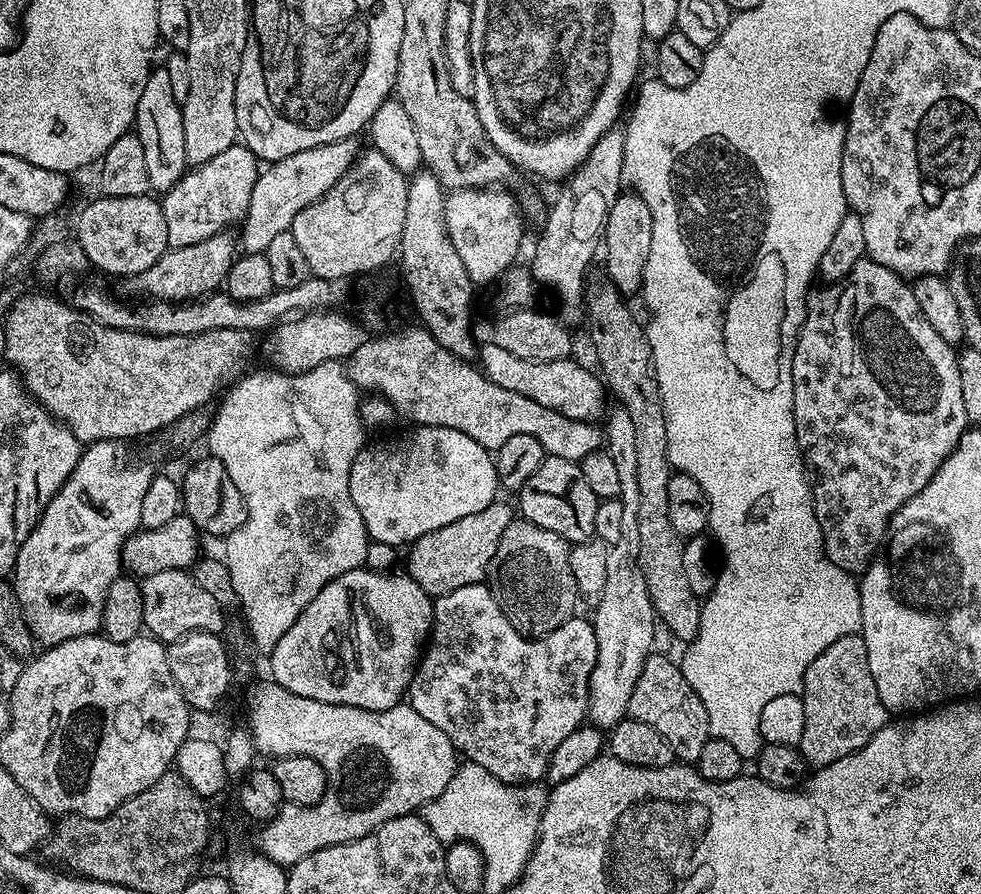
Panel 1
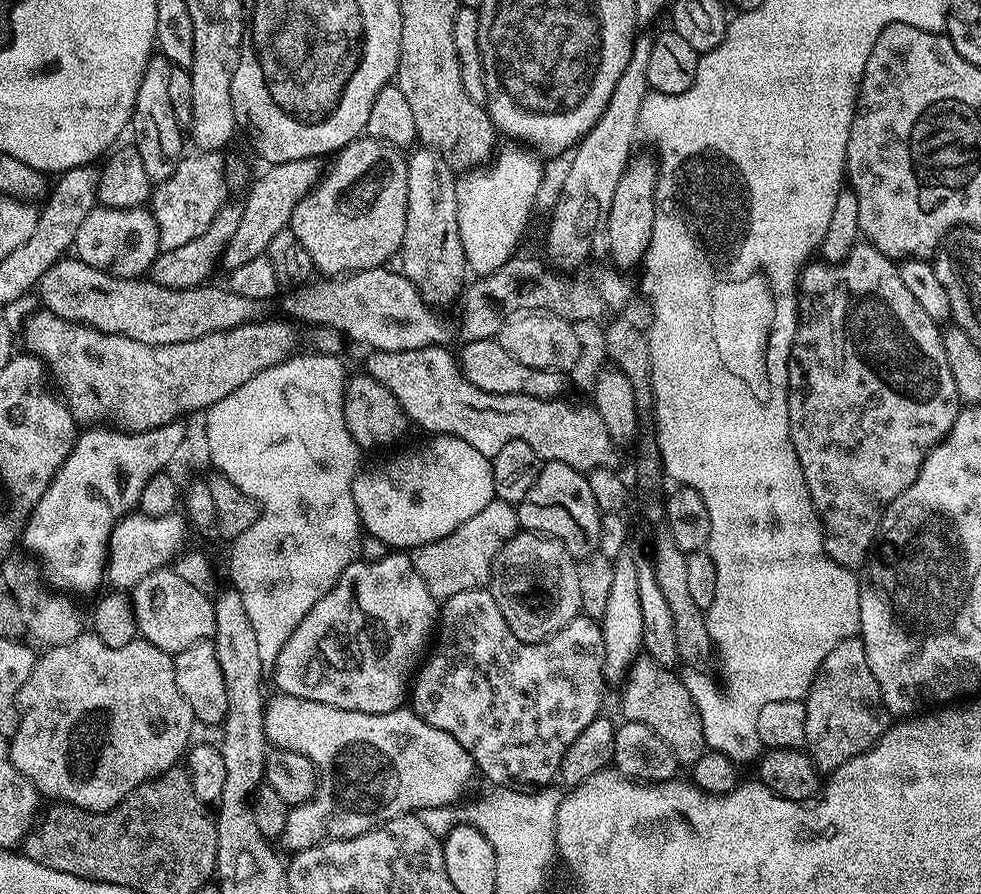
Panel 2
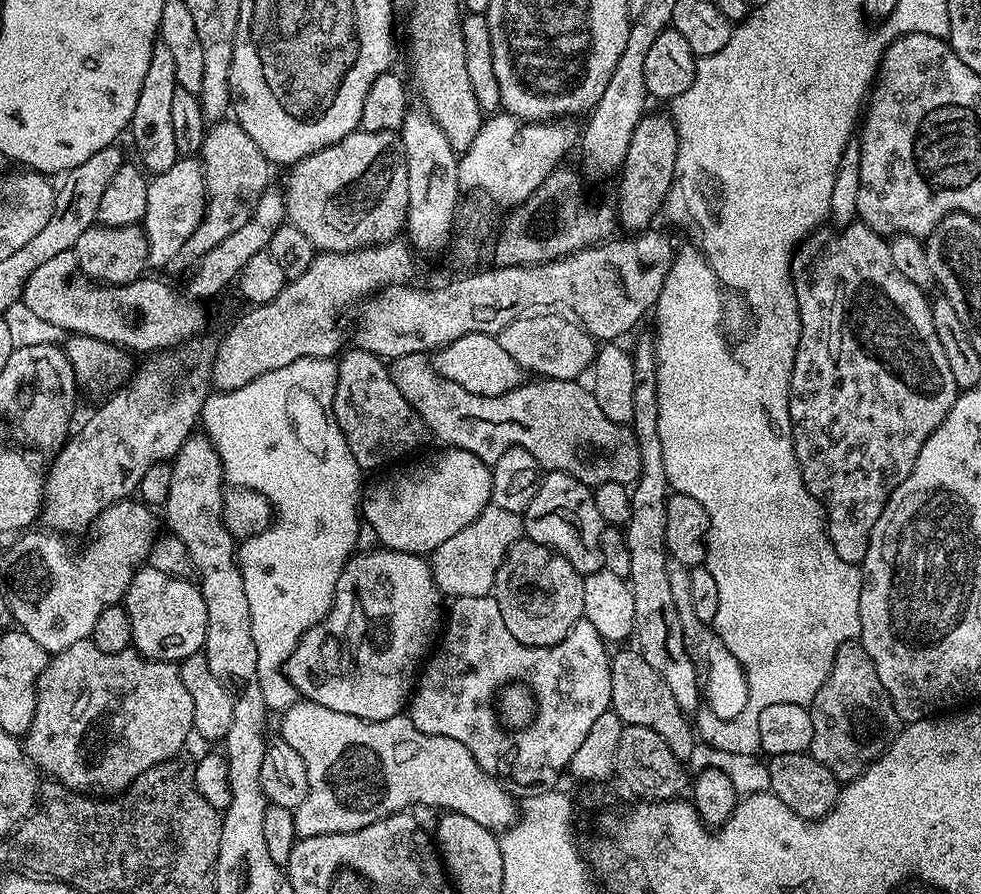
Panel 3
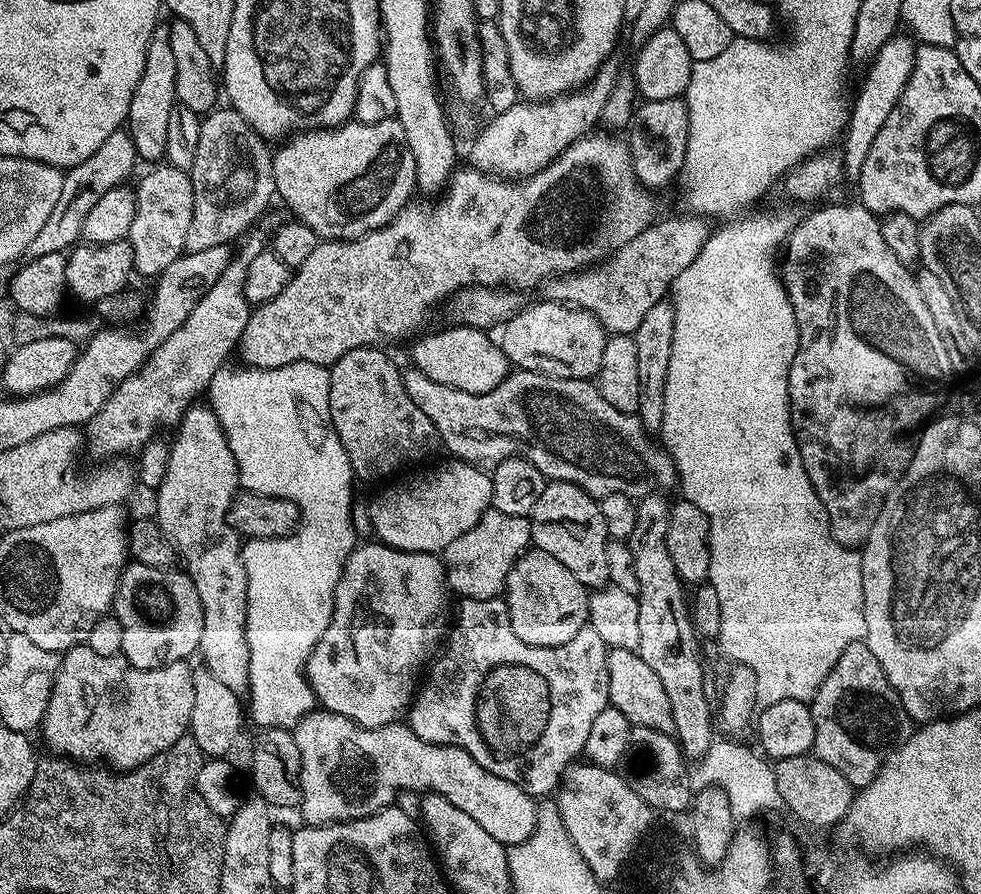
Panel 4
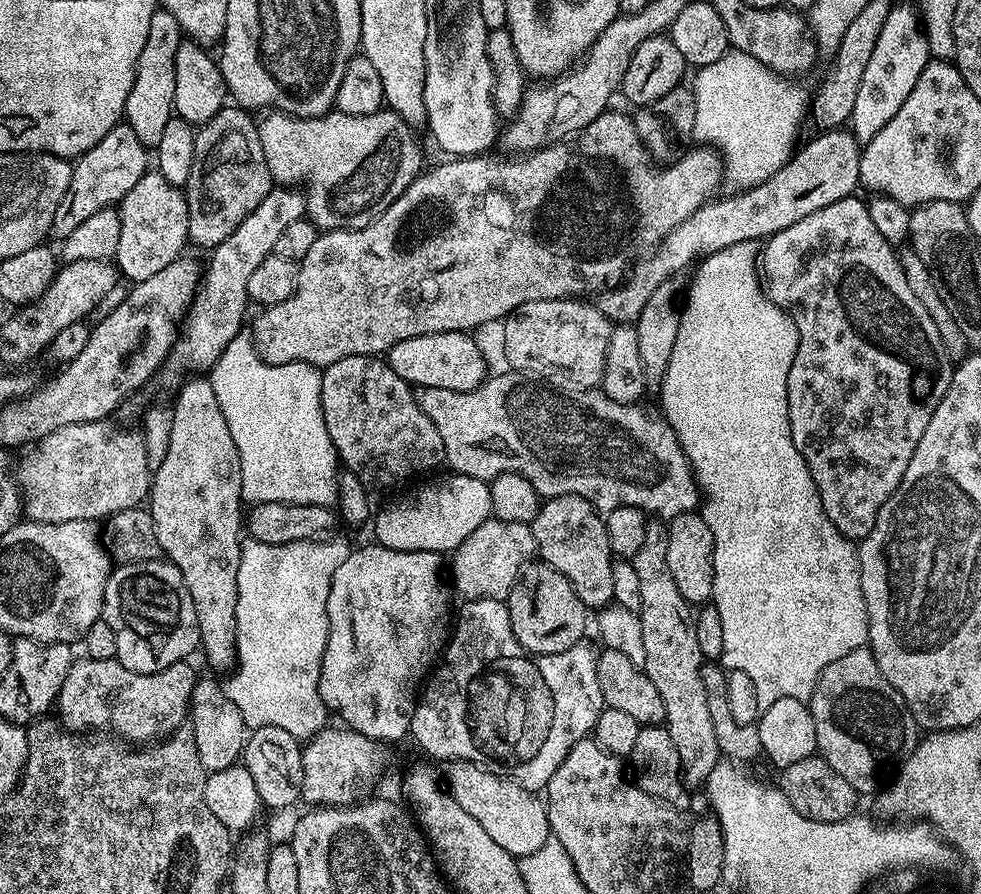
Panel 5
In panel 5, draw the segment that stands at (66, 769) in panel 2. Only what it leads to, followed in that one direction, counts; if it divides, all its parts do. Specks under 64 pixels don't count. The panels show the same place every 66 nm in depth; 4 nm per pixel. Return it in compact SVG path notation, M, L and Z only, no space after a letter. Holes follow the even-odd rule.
M73 659L55 703L60 708L58 719L69 732L107 730L136 746L163 740L189 719L192 691L198 679L198 673L190 665L188 660L179 660L166 670L138 674L126 670L117 659Z

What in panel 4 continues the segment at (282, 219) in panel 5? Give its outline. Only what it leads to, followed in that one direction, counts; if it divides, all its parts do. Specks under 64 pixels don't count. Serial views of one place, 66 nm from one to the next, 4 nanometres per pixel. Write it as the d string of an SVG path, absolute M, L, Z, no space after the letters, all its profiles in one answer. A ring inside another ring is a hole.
M256 226L251 229L239 241L238 247L235 249L232 261L226 266L226 270L222 270L222 278L218 278L218 282L214 282L214 286L210 286L210 290L206 290L206 294L202 294L202 298L198 302L198 306L194 306L194 310L190 310L190 318L186 318L186 322L182 322L182 326L178 330L174 330L174 334L170 334L170 338L166 338L166 342L162 342L162 346L158 346L150 354L150 358L146 358L146 362L134 374L130 374L130 378L126 378L114 390L114 394L110 394L110 398L106 398L106 402L102 406L102 410L98 410L98 414L94 414L86 423L86 452L92 456L108 456L104 458L124 458L133 452L139 453L140 450L157 435L156 428L168 428L179 424L180 419L184 417L184 411L191 406L197 398L203 397L208 390L208 384L214 378L216 371L225 367L228 355L237 351L240 339L242 338L242 330L246 330L246 322L248 321L248 313L250 305L246 298L246 270L250 266L250 262L254 262L254 258L258 258L258 254L266 251L266 245L270 240L269 229Z

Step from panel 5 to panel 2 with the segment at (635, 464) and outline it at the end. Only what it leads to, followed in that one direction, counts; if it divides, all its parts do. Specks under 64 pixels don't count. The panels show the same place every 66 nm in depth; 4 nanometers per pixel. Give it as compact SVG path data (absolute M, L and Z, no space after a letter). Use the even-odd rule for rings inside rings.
M431 344L425 348L416 350L398 350L397 352L372 352L369 355L366 371L373 376L402 406L409 421L420 428L425 428L425 433L438 436L453 436L462 438L462 442L470 442L478 454L486 457L494 457L506 442L521 440L530 442L534 446L534 454L540 456L541 461L557 460L566 466L574 466L574 470L585 474L594 468L602 468L613 463L612 451L614 445L610 438L610 430L606 430L606 422L592 407L591 403L571 404L568 398L543 400L542 398L530 398L522 394L490 394L486 390L478 390L464 377L455 355L448 353L444 346Z

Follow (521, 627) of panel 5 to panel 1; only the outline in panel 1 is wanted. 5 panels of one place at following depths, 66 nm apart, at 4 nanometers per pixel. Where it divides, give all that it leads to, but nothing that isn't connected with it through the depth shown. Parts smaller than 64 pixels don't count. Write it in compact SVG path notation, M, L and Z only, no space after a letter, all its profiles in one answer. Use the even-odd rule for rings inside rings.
M513 518L510 526L506 526L488 567L486 583L502 614L506 614L518 634L529 638L545 636L577 611L578 593L571 573L569 549L568 541L554 534L554 530L542 530L542 526L534 526L529 520Z

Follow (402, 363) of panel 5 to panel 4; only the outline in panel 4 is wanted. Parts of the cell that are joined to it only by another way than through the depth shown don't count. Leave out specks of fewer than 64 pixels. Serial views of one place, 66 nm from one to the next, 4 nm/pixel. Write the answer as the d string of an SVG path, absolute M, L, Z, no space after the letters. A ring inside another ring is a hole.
M448 326L445 332L434 332L418 341L412 348L411 367L422 370L426 378L462 390L471 396L494 390L508 377L510 365L499 343L487 331L479 328Z

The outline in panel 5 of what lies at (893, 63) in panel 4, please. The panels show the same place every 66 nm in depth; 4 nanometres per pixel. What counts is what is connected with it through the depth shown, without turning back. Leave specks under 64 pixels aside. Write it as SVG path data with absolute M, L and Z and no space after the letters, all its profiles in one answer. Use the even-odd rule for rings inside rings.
M893 3L878 36L878 42L871 52L870 62L863 71L850 119L850 131L861 146L868 144L870 138L874 138L874 134L878 134L878 130L882 130L882 126L886 126L886 122L890 122L894 114L898 114L902 102L910 98L910 90L914 90L918 74L922 74L922 70L928 65L928 38L922 27L921 13L913 8L908 4Z

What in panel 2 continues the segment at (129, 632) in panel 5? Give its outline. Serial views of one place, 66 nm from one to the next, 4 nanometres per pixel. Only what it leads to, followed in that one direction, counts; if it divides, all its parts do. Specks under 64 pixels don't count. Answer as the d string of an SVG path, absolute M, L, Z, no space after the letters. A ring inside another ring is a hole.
M160 568L152 572L131 589L130 595L136 615L137 633L158 650L175 654L186 650L188 646L194 646L199 640L211 641L216 632L213 597L202 594L202 590L194 590L194 586L178 578L174 570Z

